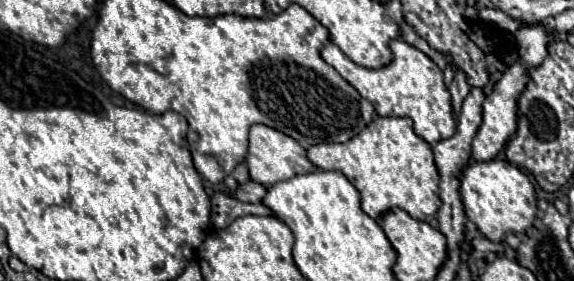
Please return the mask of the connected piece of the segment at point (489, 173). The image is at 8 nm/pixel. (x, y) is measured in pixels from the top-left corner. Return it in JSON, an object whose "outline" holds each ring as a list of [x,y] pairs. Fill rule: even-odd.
{"outline":[[[493,158],[487,162],[471,160],[459,172],[459,182],[461,182],[459,194],[461,194],[467,218],[491,242],[501,242],[507,232],[525,232],[533,224],[537,216],[533,184],[511,162],[499,160],[499,158]]]}

